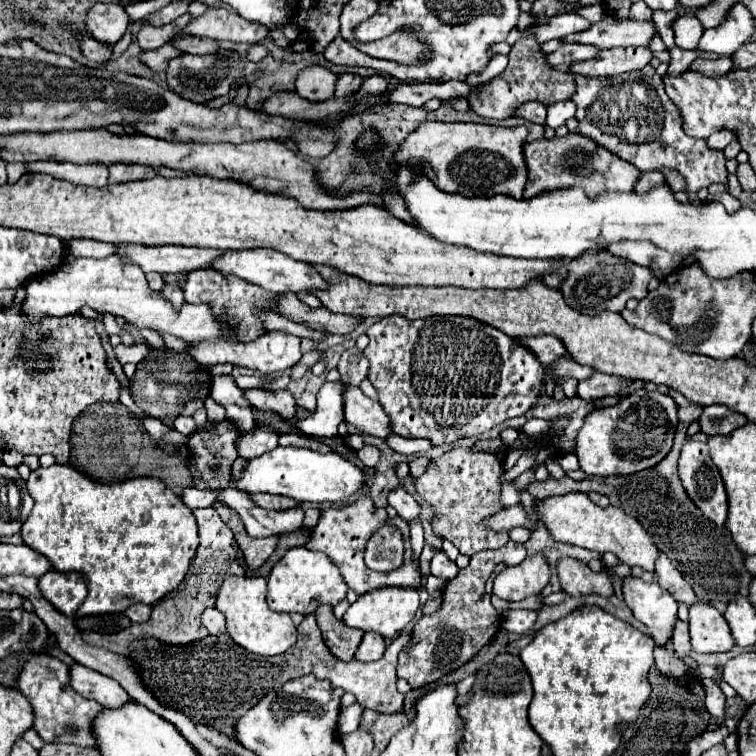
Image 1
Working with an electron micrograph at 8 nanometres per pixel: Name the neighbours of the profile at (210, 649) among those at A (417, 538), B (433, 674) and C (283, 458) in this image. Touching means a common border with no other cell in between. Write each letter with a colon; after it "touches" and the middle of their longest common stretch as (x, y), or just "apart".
A: apart
B: touches (399, 653)
C: apart

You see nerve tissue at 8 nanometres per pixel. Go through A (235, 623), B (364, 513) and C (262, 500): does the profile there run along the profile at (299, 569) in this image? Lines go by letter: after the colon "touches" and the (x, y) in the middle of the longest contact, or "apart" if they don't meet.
A: touches (268, 604)
B: touches (330, 561)
C: apart

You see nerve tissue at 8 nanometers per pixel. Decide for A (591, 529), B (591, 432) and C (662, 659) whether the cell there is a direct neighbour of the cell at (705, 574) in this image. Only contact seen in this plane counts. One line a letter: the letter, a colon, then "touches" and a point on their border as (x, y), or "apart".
A: touches (639, 522)
B: touches (661, 459)
C: apart

